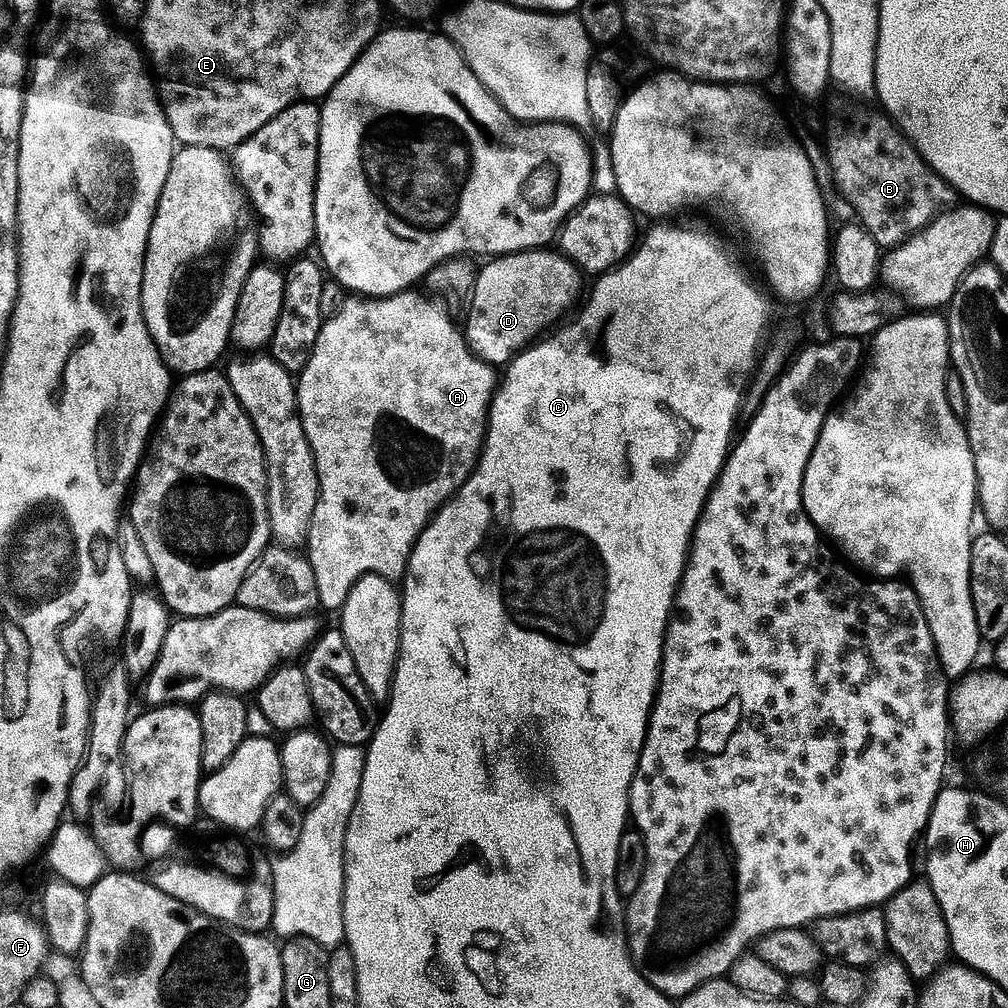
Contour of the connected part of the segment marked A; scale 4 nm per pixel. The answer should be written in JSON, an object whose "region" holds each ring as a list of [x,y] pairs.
{"region":[[[409,290],[400,292],[397,296],[382,296],[379,298],[348,298],[348,301],[337,310],[336,313],[329,315],[325,319],[322,330],[318,334],[318,342],[312,351],[312,357],[308,359],[308,364],[304,371],[298,376],[298,390],[297,400],[300,403],[300,417],[304,423],[306,430],[306,438],[312,447],[312,456],[316,459],[316,473],[320,479],[320,497],[318,498],[318,506],[316,513],[312,519],[312,532],[308,536],[308,543],[306,545],[306,555],[308,560],[314,566],[314,578],[318,578],[318,598],[320,599],[320,608],[326,610],[329,608],[333,614],[339,613],[344,607],[346,598],[350,594],[350,590],[354,590],[354,586],[362,578],[367,576],[381,576],[393,582],[403,581],[408,574],[408,563],[412,557],[414,546],[418,542],[418,538],[424,533],[424,529],[432,520],[432,517],[456,495],[456,491],[464,485],[472,476],[473,470],[476,468],[477,462],[480,460],[480,453],[484,450],[484,438],[488,435],[488,410],[492,407],[492,397],[495,396],[498,387],[498,372],[493,365],[488,364],[485,360],[479,360],[468,347],[468,337],[458,325],[452,321],[452,312],[440,300],[431,300],[428,296],[423,296],[422,293],[416,292],[420,290]]]}

